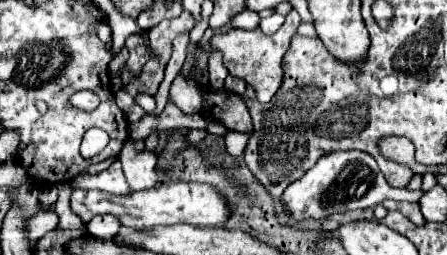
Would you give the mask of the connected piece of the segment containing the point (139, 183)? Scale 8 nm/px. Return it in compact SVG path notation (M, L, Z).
M127 138L123 142L119 160L123 164L123 172L131 190L143 190L159 184L159 176L155 172L157 156L151 150L137 150L133 138Z

